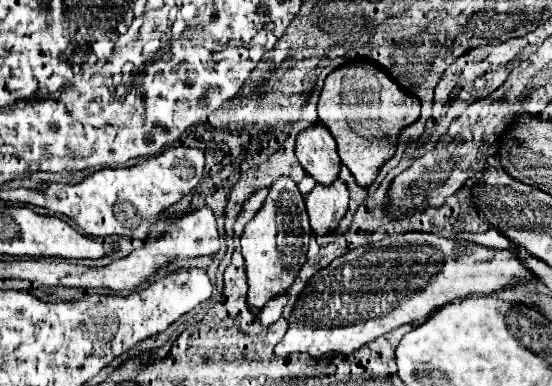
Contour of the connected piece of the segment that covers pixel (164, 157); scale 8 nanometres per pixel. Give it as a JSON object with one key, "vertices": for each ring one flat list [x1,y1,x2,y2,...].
{"vertices":[[168,147,160,155,144,159,124,169,100,169,86,175,80,183,46,183,44,189,16,189,16,201,46,207,66,215,88,235,124,235,144,239,158,215,190,193,204,169,204,151,196,147]]}

